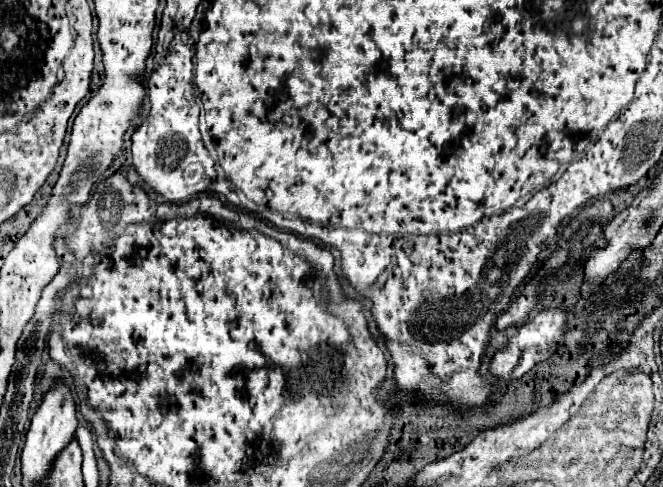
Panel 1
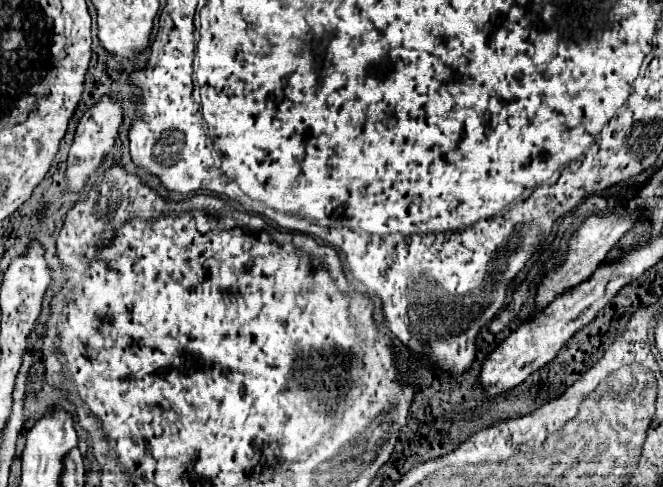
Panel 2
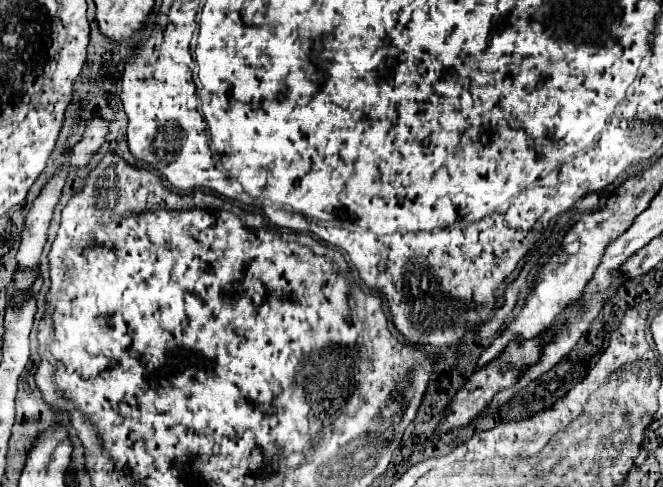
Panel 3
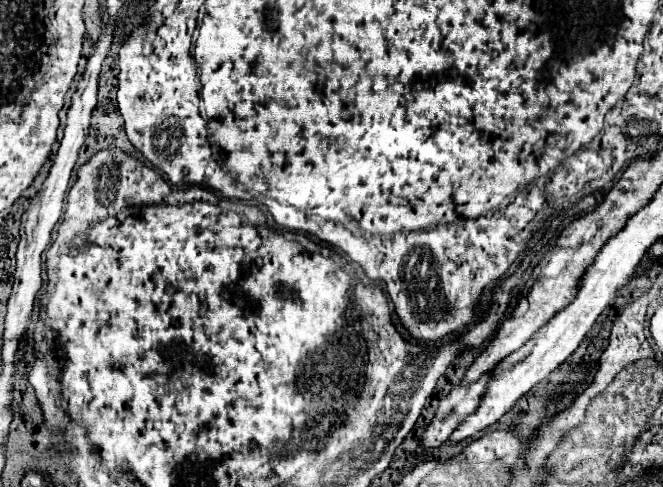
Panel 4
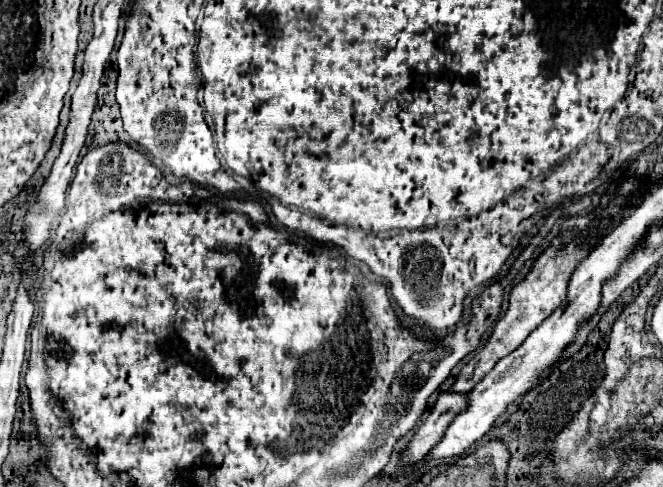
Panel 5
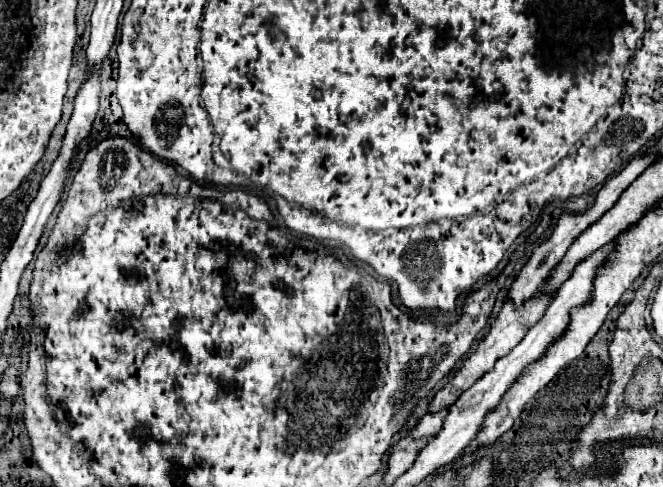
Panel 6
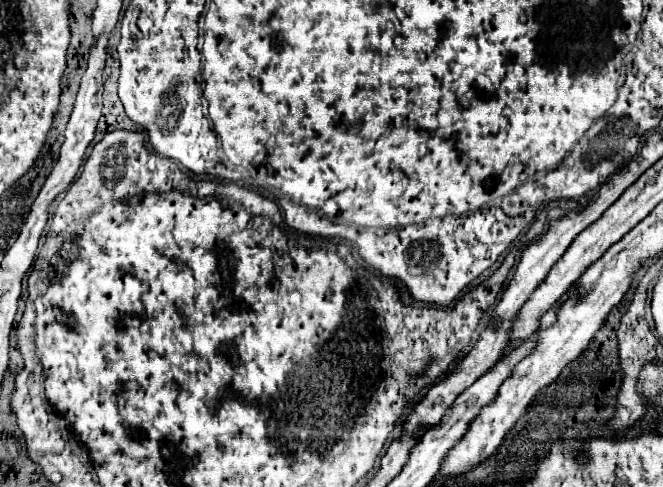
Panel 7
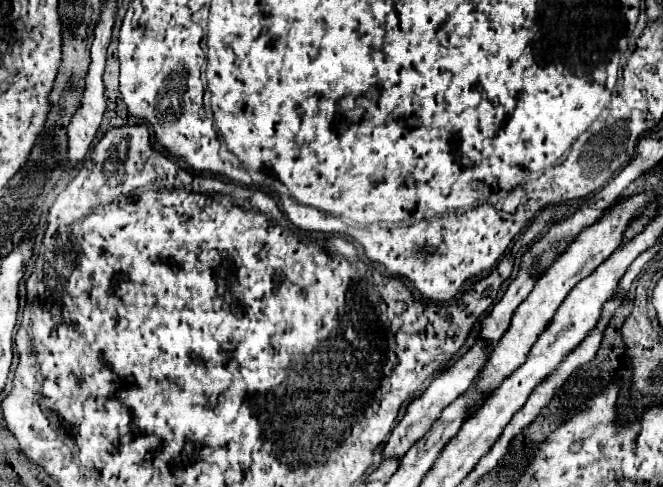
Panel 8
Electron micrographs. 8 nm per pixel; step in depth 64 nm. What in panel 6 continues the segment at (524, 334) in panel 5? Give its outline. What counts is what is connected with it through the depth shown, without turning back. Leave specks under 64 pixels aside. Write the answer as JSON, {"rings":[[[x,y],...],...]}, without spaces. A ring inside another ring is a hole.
{"rings":[[[534,296],[534,298],[530,298],[530,300],[528,300],[524,306],[520,306],[520,308],[512,308],[512,306],[506,302],[506,304],[502,306],[502,310],[498,312],[496,320],[492,322],[488,334],[478,342],[478,348],[462,362],[462,366],[458,368],[458,372],[454,374],[454,378],[452,378],[442,390],[438,390],[438,392],[434,394],[434,398],[430,400],[430,404],[428,404],[426,410],[428,410],[430,414],[434,414],[434,412],[440,412],[440,410],[452,406],[464,390],[468,390],[476,380],[480,380],[480,376],[484,376],[484,374],[496,364],[498,358],[506,356],[506,354],[524,338],[524,332],[526,332],[532,324],[536,324],[536,320],[540,320],[540,314],[544,314],[544,308],[548,308],[548,302],[544,300],[544,296]]]}

